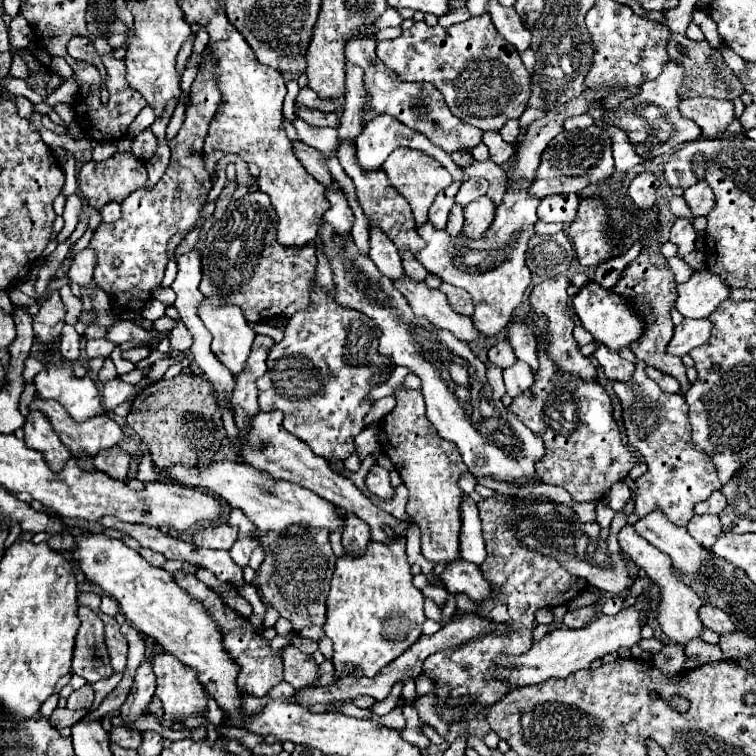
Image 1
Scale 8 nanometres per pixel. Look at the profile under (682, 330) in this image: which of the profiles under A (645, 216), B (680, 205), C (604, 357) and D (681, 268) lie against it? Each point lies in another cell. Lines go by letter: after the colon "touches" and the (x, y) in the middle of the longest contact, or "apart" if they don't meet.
A: touches (667, 346)
B: apart
C: apart
D: apart

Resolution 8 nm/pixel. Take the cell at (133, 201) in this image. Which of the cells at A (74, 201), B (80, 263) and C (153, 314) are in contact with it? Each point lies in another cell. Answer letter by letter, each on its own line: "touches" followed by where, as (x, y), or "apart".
A: apart
B: touches (96, 260)
C: touches (146, 303)

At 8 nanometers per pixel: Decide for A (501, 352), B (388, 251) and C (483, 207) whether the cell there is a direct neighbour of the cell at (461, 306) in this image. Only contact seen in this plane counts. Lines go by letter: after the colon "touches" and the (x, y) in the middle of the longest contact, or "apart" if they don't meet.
A: apart
B: apart
C: apart

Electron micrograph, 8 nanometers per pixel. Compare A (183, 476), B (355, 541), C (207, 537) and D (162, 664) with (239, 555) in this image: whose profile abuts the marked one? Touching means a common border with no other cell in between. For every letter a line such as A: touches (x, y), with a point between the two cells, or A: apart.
A: touches (246, 516)
B: apart
C: touches (238, 533)
D: apart

